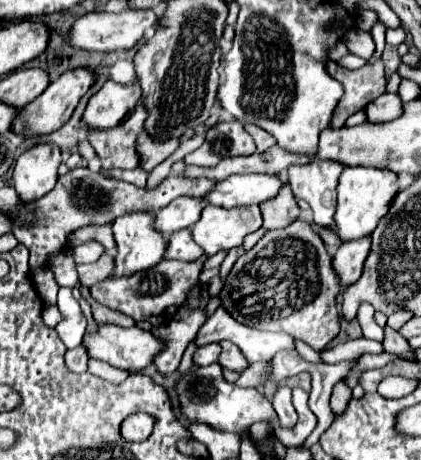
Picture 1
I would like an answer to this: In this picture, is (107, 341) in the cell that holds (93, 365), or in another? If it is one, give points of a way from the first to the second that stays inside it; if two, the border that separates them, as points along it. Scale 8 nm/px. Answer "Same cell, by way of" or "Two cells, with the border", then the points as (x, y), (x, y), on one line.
Two cells, with the border (89, 358), (105, 361), (106, 363), (113, 365), (114, 367), (125, 369), (126, 371), (132, 373)

